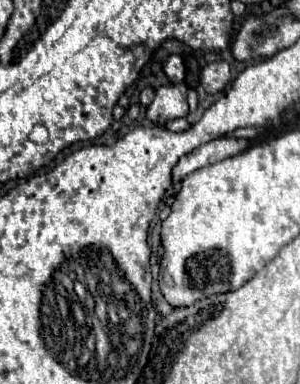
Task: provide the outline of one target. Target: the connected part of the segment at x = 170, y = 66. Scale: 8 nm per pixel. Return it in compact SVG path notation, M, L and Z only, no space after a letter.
M171 55L165 63L163 63L163 73L171 83L183 83L185 79L185 65L183 59L179 55Z

